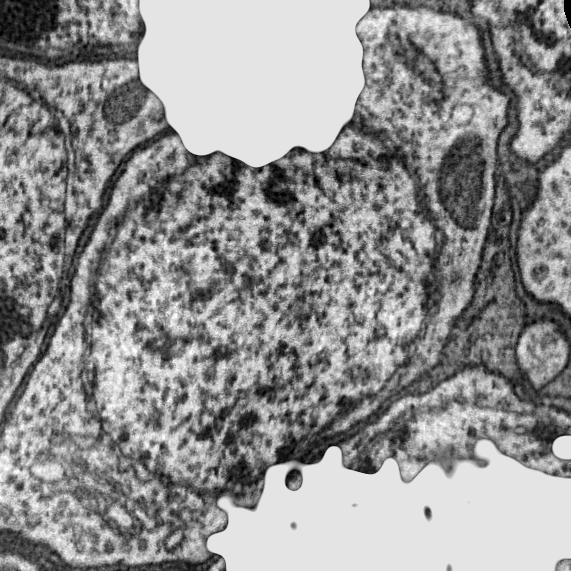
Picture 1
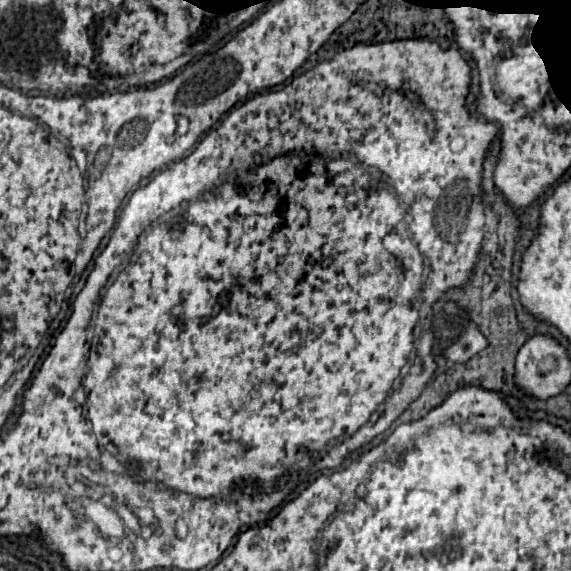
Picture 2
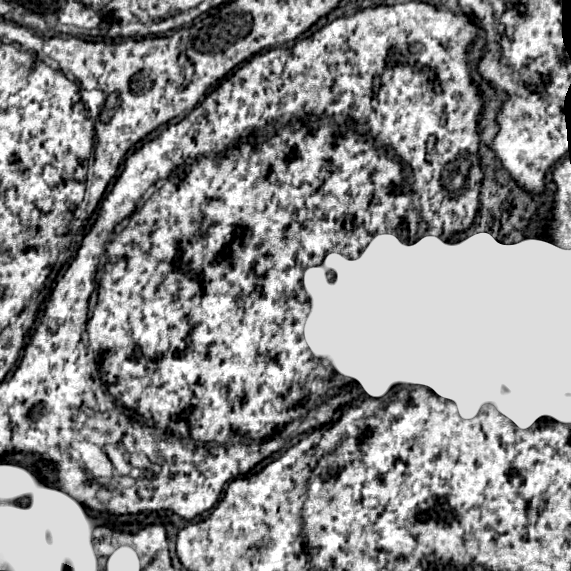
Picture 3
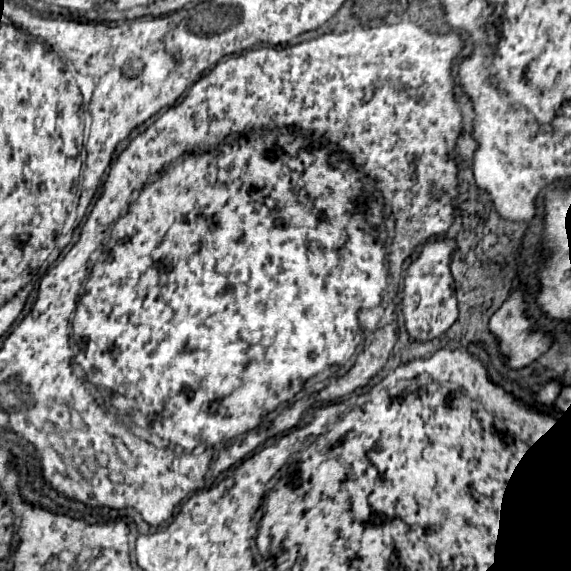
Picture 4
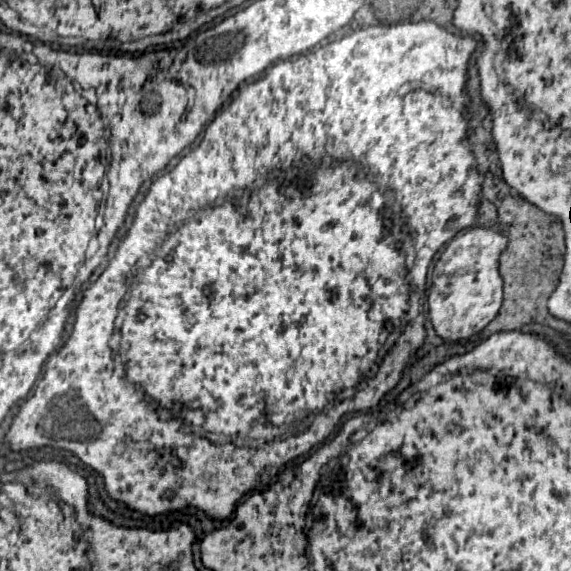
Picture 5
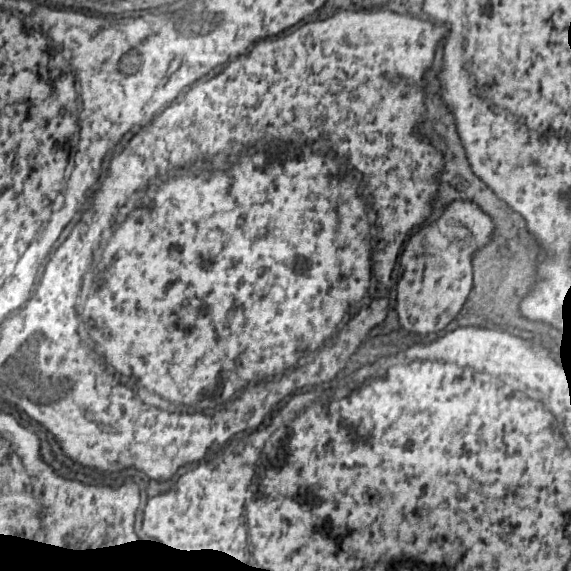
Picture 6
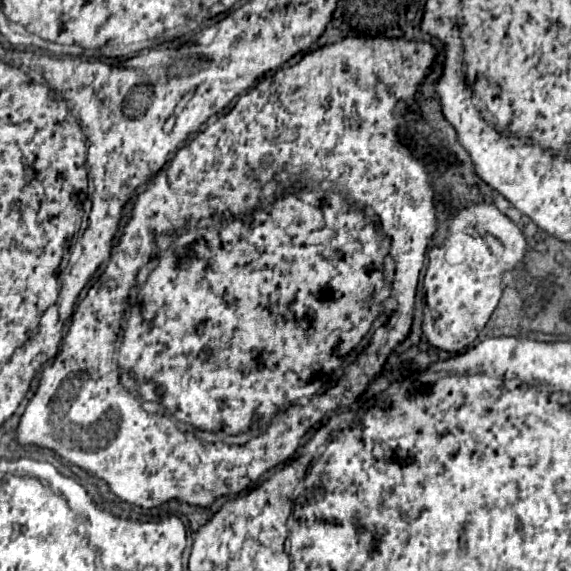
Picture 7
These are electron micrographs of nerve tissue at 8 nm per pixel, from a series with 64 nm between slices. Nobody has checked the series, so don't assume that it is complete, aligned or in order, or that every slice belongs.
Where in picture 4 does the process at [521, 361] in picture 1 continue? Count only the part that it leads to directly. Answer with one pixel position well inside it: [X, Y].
[518, 340]

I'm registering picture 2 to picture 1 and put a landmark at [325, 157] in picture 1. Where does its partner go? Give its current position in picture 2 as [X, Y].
[330, 187]

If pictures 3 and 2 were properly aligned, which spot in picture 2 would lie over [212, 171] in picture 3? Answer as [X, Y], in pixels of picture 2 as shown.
[204, 220]

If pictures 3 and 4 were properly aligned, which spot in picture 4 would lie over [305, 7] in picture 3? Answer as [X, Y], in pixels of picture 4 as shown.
[298, 13]

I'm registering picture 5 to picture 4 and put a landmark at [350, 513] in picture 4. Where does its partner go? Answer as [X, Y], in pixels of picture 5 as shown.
[400, 533]

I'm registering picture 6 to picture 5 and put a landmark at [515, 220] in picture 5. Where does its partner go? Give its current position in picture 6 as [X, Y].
[483, 215]

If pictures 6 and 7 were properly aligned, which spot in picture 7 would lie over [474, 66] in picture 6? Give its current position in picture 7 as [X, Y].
[481, 80]

